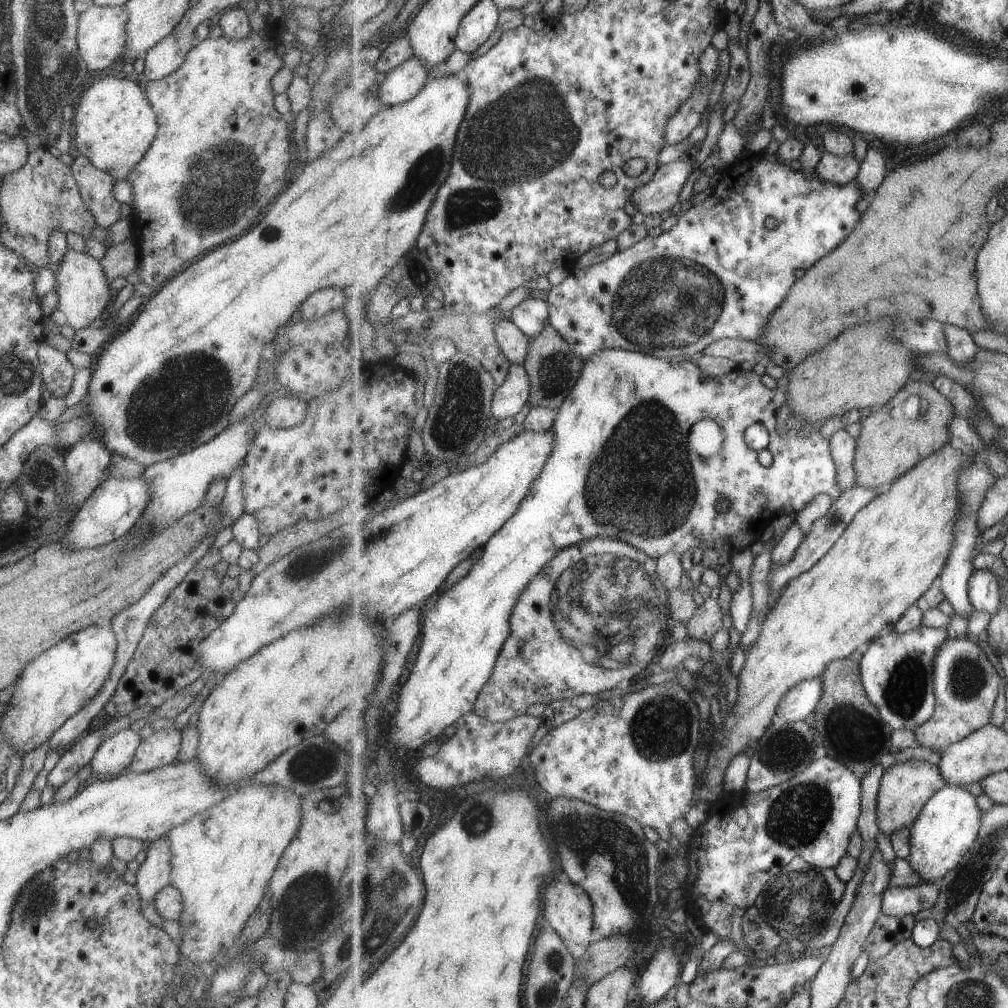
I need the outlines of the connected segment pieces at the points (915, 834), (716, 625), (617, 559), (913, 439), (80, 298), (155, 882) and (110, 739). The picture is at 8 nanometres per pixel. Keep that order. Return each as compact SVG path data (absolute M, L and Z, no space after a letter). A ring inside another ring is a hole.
M949 784L938 790L937 794L923 807L922 814L912 826L912 853L908 858L914 869L922 876L923 881L930 883L942 880L949 871L954 871L963 862L965 855L969 854L977 842L982 823L982 811L976 796L959 786Z
M706 598L702 605L697 607L693 618L686 624L689 635L693 638L711 642L713 636L723 626L725 611L716 598Z
M595 537L564 548L519 595L510 618L510 635L489 682L477 699L474 711L490 721L507 722L525 715L531 704L548 705L579 695L597 695L631 683L631 678L643 672L639 666L631 664L649 664L655 656L659 656L665 644L669 632L669 612L672 612L667 610L667 591L658 575L658 559L653 559L644 550L628 542L611 537Z
M923 380L909 381L886 405L873 410L863 421L861 434L857 439L855 470L856 484L868 489L889 488L900 476L916 465L920 460L926 459L930 454L936 453L946 446L947 443L954 441L949 432L949 422L956 416L954 404L935 388L934 383L923 382ZM917 394L921 398L927 398L931 404L927 408L927 414L923 418L909 418L905 414L905 404L907 400Z
M67 249L54 272L55 292L58 296L57 309L65 315L66 324L73 330L94 326L105 317L106 308L111 305L109 281L103 274L100 262L85 251Z
M159 837L150 842L145 859L134 874L134 887L141 901L153 902L154 894L170 884L170 856L167 839Z
M130 727L105 737L89 762L94 777L116 776L123 768L128 768L140 740L138 731Z

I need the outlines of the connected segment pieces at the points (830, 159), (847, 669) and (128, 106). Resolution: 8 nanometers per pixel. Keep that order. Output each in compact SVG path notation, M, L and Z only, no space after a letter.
M826 151L816 166L816 174L826 181L844 185L856 179L861 167L862 162L853 154L837 156Z
M838 658L826 664L822 674L824 695L816 708L815 726L821 737L822 753L842 761L859 778L867 776L873 767L890 755L893 729L871 702L862 681L860 662Z
M108 75L80 94L77 107L73 109L71 144L95 168L119 180L143 158L156 130L156 118L143 87L128 78Z

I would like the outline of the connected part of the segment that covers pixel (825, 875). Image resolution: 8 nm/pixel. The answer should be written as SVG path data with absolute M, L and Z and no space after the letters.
M799 857L783 867L783 870L766 884L756 905L783 944L794 938L809 941L827 928L838 904L843 900L847 887L847 882L837 874L836 868L817 868Z

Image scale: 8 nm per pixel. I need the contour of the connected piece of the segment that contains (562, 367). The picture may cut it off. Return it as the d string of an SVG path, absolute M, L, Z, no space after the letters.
M550 323L546 324L541 335L530 339L530 349L524 362L532 380L530 404L532 407L542 406L558 412L578 383L586 362Z

